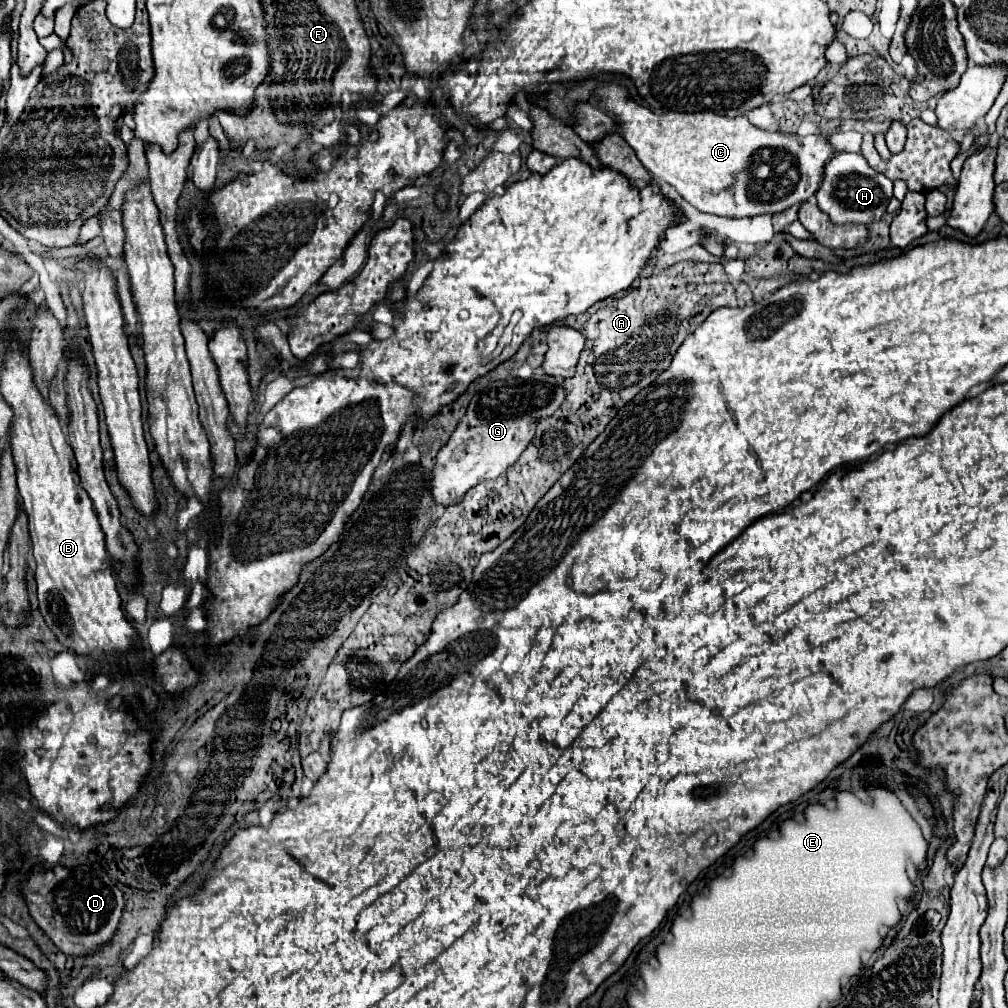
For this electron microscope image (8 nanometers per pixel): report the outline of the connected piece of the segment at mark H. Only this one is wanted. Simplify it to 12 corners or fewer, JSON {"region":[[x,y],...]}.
{"region":[[836,152],[816,202],[832,224],[882,218],[892,182]]}

